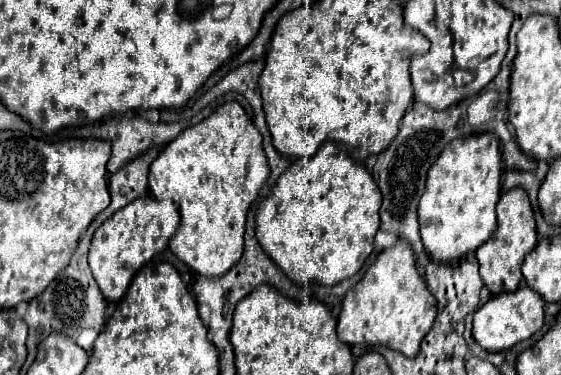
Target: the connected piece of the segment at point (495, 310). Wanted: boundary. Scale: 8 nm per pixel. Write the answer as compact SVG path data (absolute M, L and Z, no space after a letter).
M527 286L515 292L491 296L473 316L473 336L477 344L487 352L503 352L515 346L517 342L531 338L543 326L543 308L545 308L543 298Z

